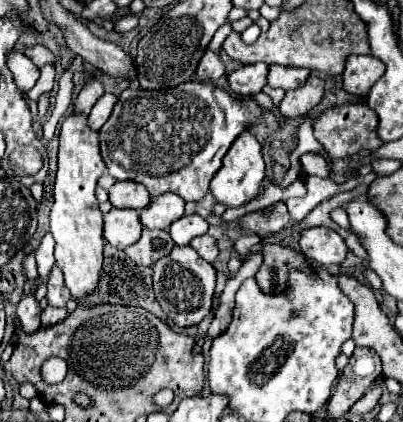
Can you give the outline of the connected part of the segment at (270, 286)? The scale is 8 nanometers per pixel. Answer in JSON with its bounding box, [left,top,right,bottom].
[254,243,310,293]

